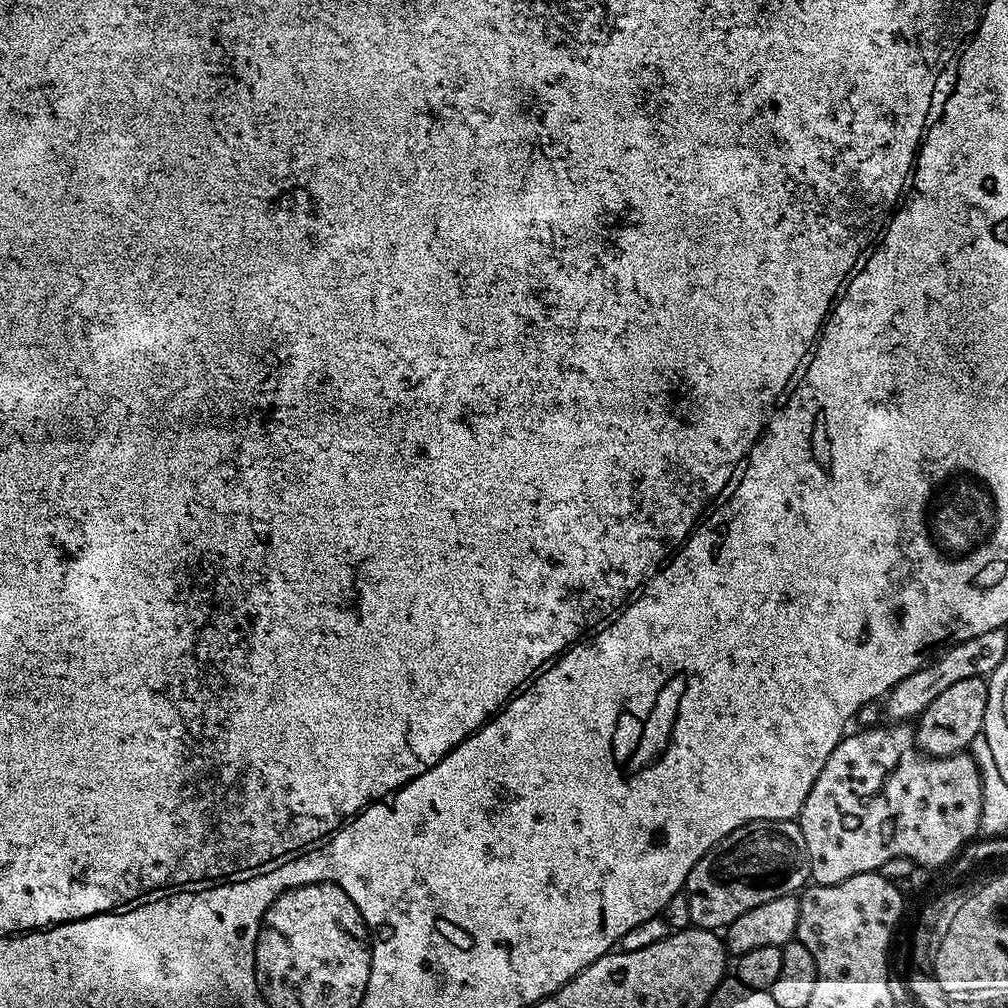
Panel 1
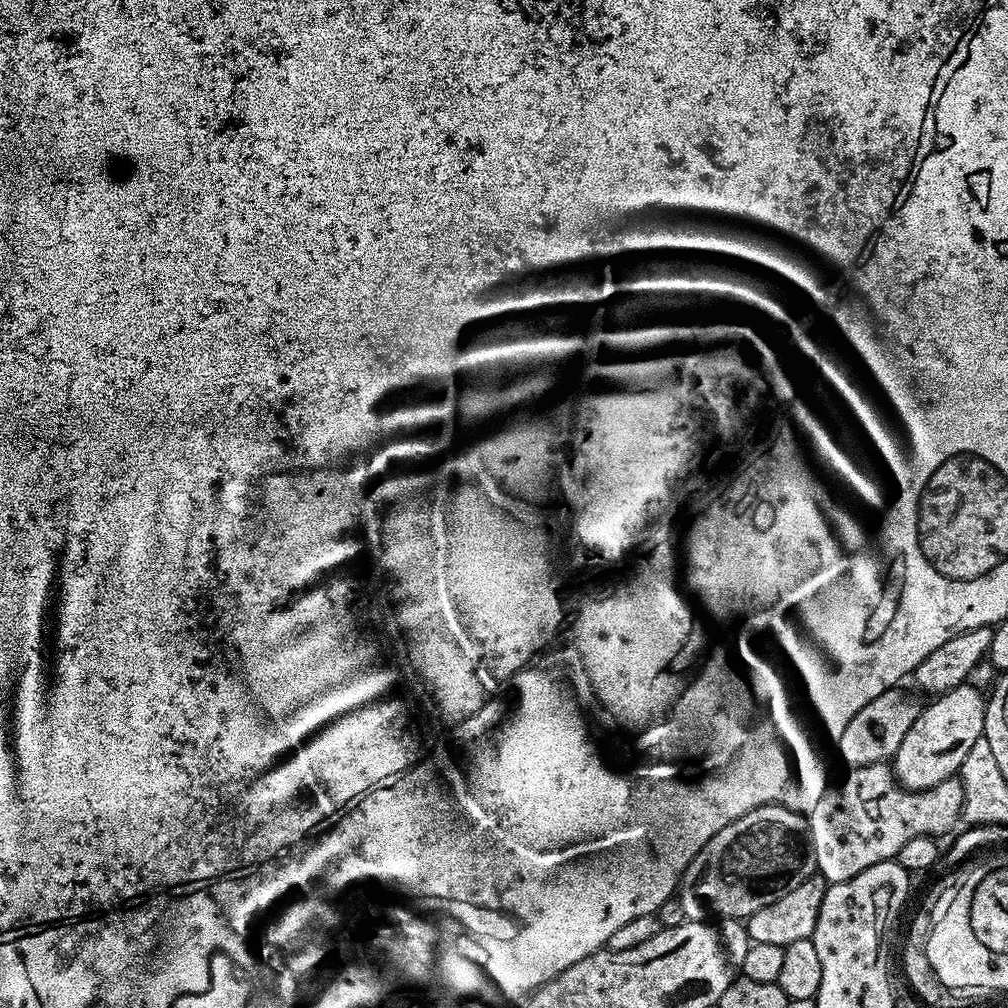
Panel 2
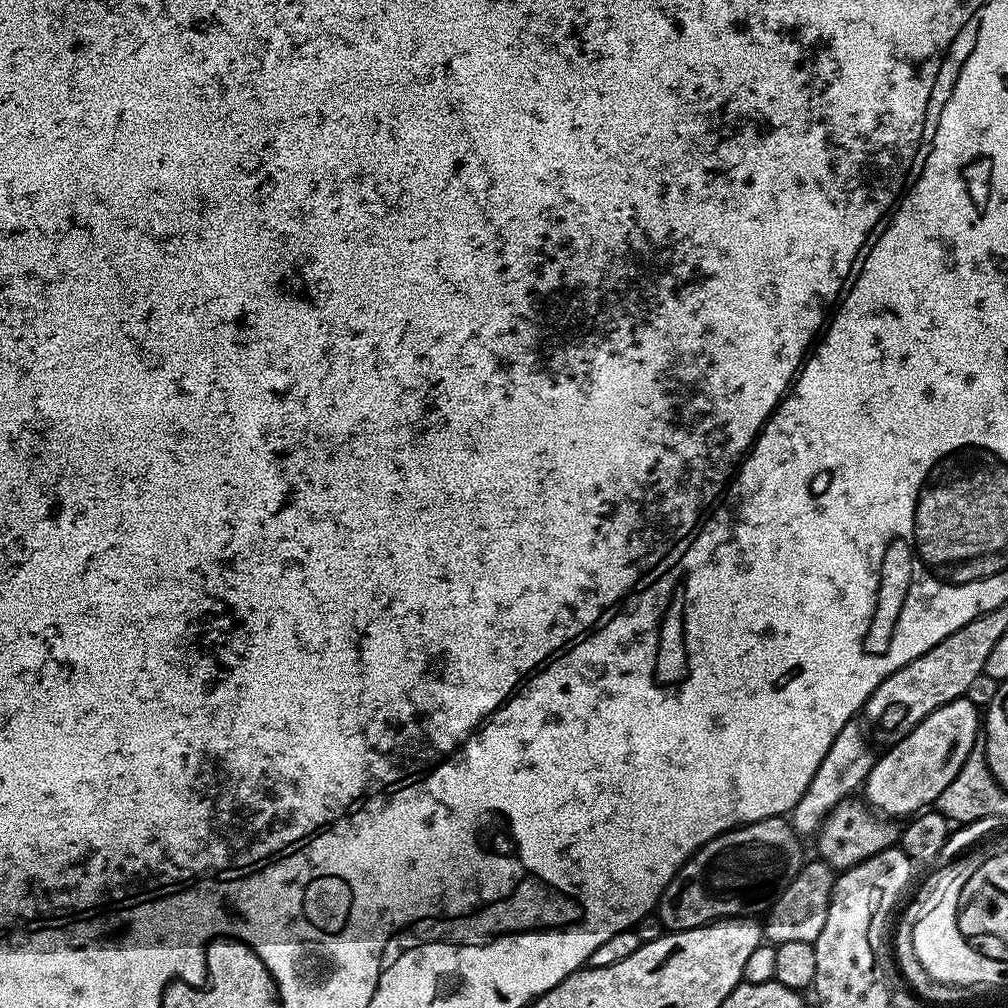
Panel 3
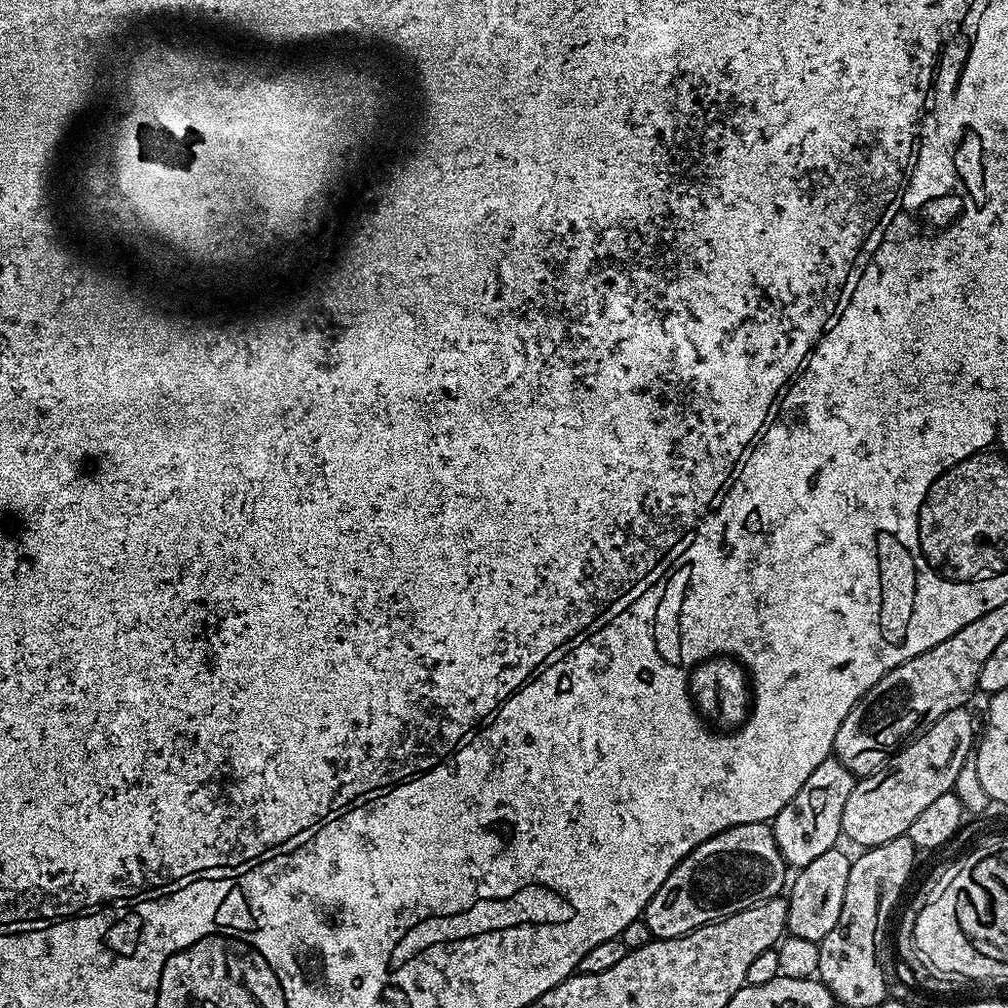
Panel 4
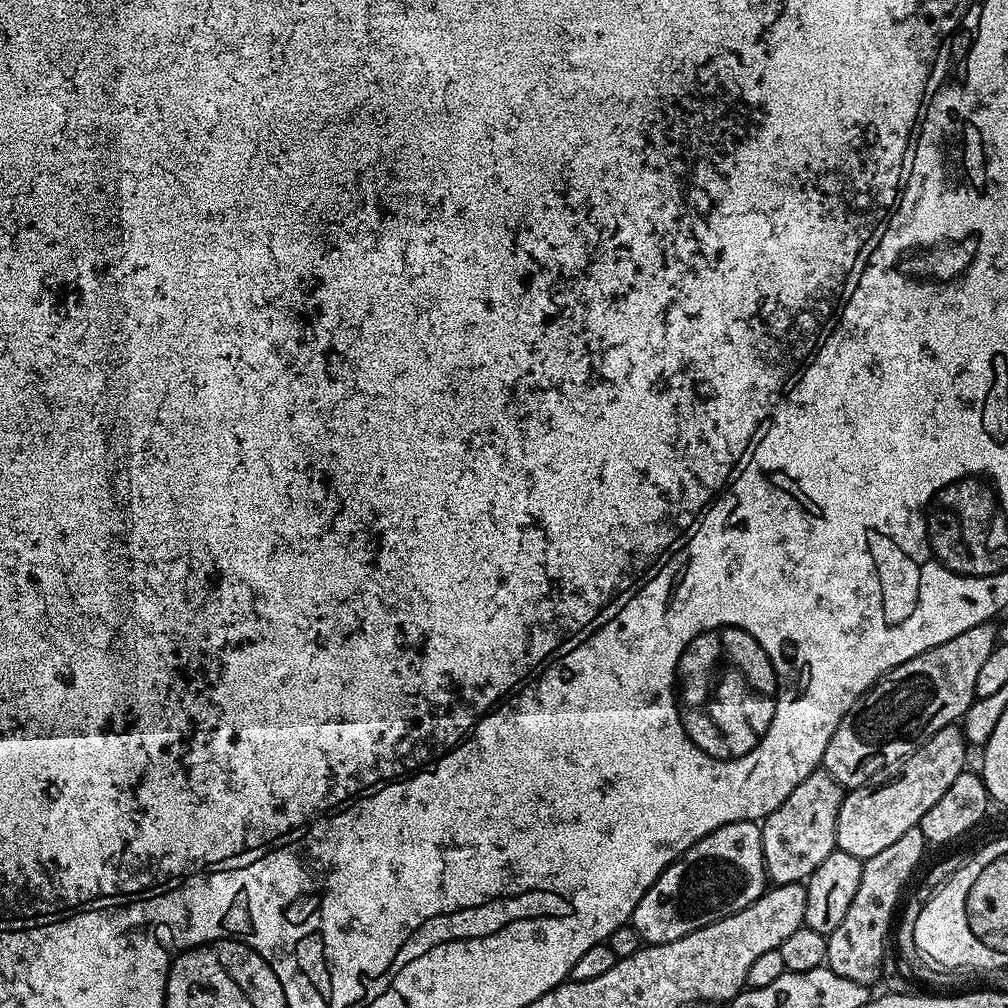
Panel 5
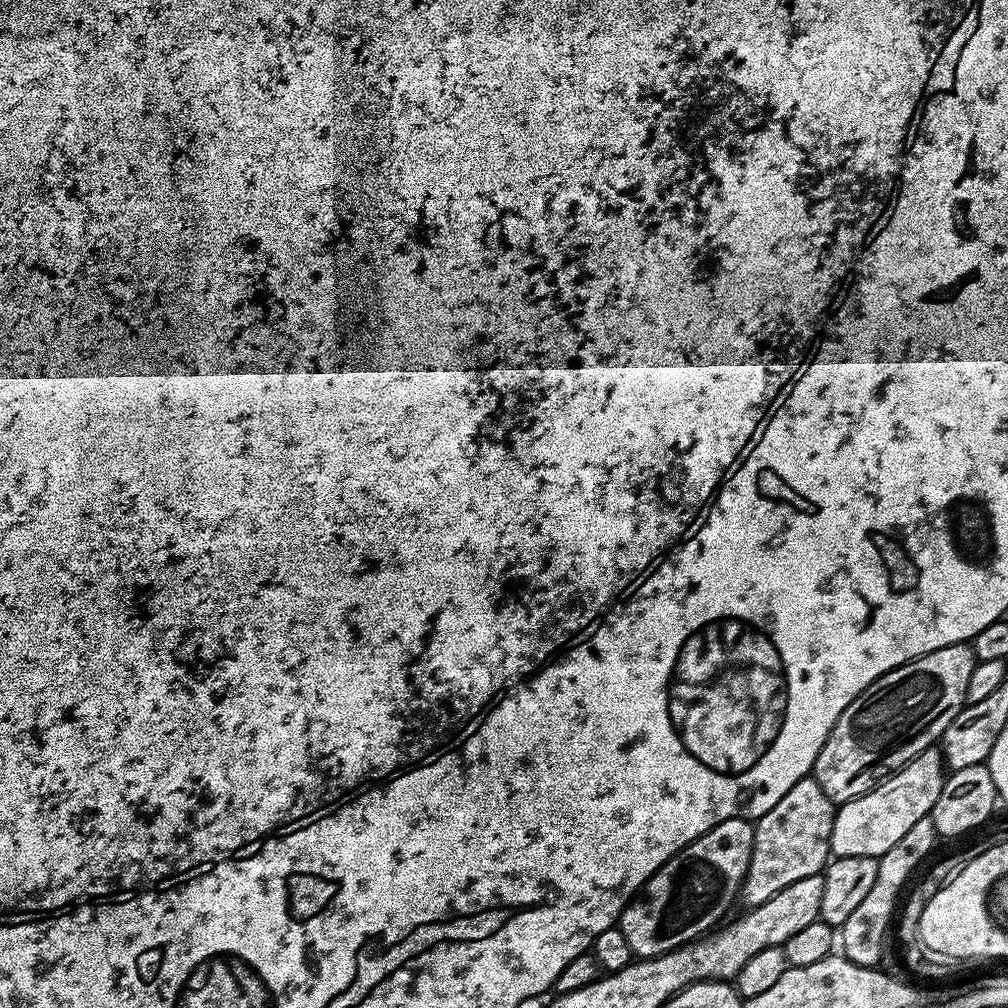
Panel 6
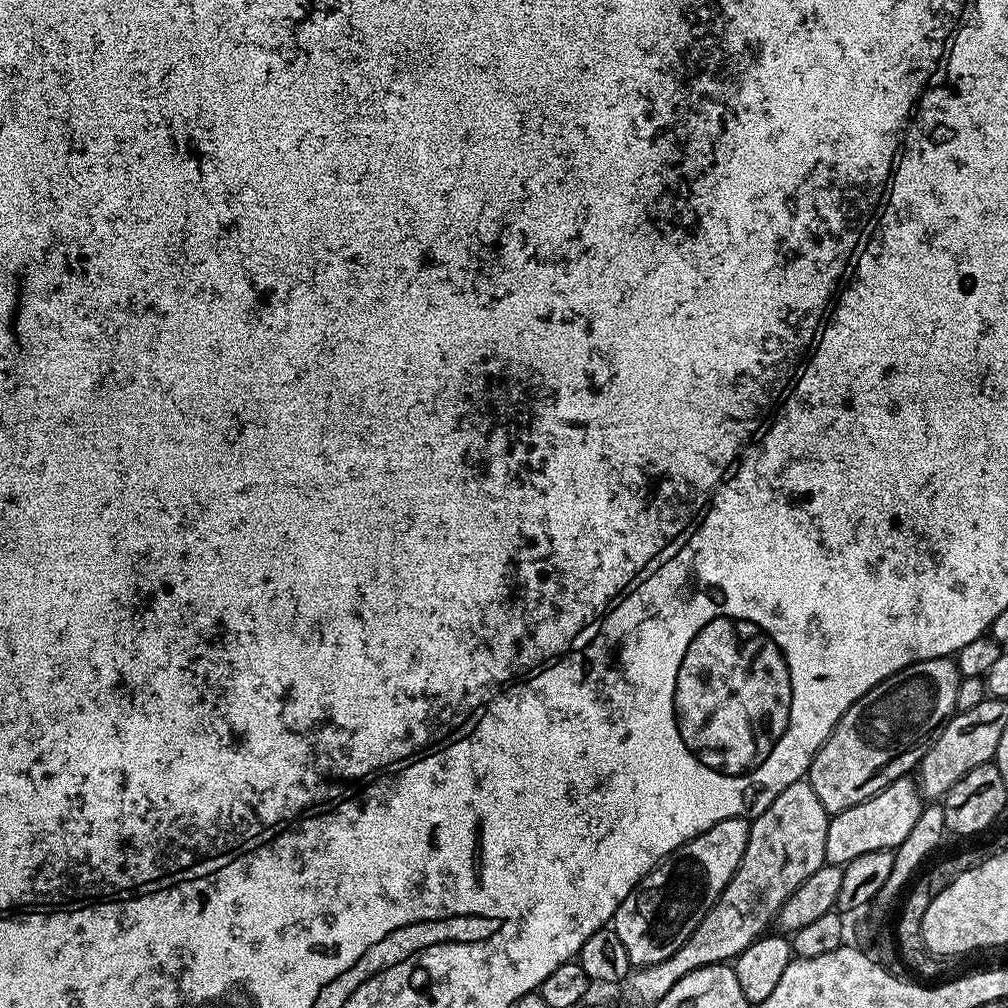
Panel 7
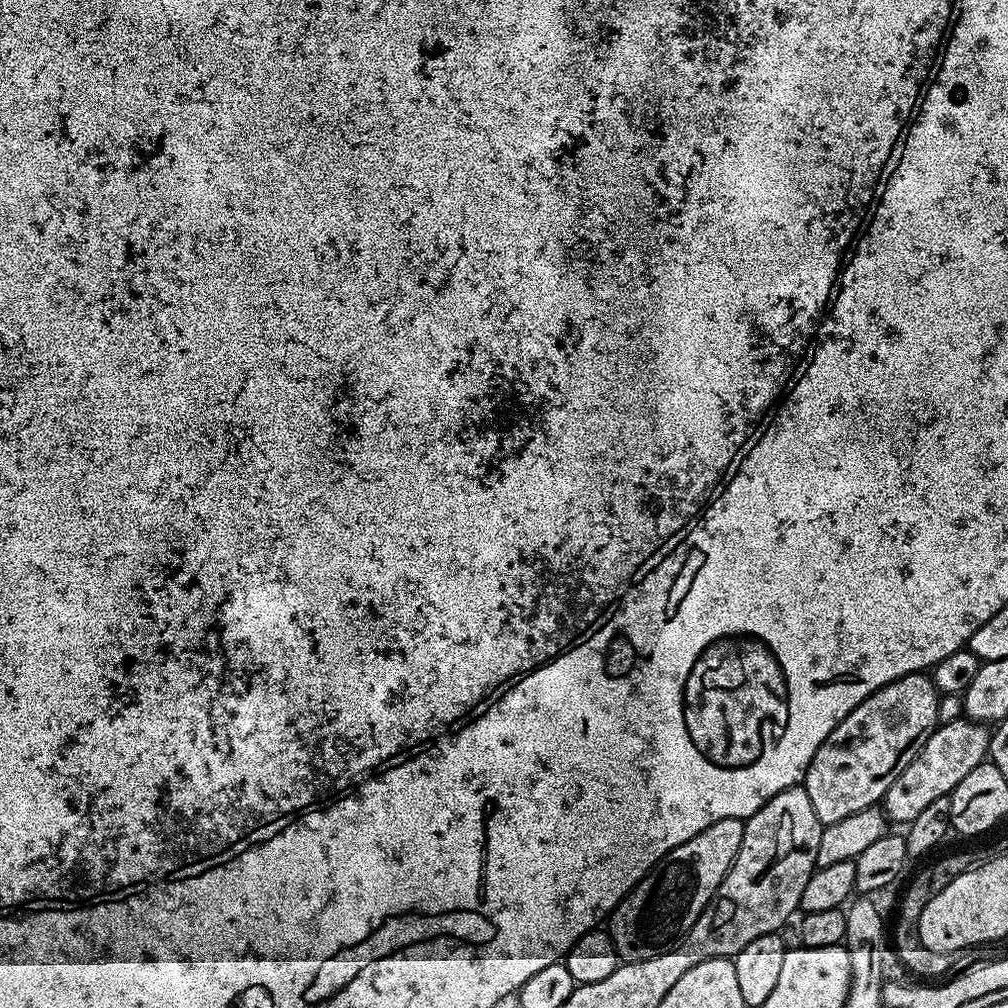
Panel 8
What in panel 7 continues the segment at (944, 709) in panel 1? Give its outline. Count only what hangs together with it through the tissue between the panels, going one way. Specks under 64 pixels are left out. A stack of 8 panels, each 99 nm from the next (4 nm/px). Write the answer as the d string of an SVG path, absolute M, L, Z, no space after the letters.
M900 776L878 794L835 813L826 830L825 861L829 864L849 864L858 854L870 854L874 850L894 850L906 842L906 834L918 822L918 814L926 806L915 779Z

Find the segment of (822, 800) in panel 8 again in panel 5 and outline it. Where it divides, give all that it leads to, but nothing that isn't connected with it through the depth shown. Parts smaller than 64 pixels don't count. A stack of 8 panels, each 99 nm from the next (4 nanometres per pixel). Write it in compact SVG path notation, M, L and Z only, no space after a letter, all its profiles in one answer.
M995 623L979 624L954 638L942 642L914 658L899 664L897 668L885 672L863 696L857 700L842 718L838 730L830 738L824 751L823 771L828 772L845 790L862 788L871 784L883 768L899 765L913 756L938 730L956 724L976 700L975 683L978 672L986 663L991 652L998 645L998 628Z

